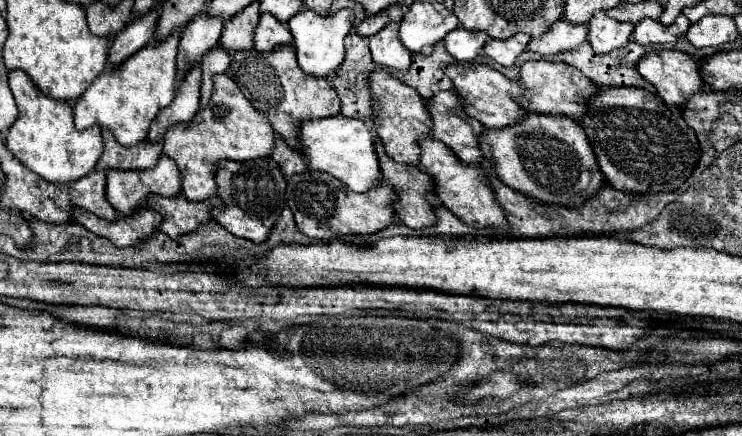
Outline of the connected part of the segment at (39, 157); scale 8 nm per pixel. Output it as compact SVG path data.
M22 70L10 72L10 90L20 114L6 136L6 146L26 168L48 182L72 182L96 168L96 162L102 156L104 148L100 126L76 130L72 102L42 94L40 88Z

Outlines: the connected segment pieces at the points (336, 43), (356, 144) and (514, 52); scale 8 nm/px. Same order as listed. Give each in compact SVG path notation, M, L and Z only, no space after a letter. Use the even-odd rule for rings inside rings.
M350 8L338 10L334 16L320 16L312 10L298 12L288 24L294 36L294 48L298 54L298 64L302 70L310 70L314 76L328 76L338 70L344 62L344 38L352 28L354 12Z
M320 118L320 120L306 120L298 130L300 154L310 170L320 170L330 176L336 176L354 192L366 192L380 182L380 166L378 156L372 148L374 126L368 120L354 120L354 118Z
M516 34L506 40L492 40L490 38L484 44L484 54L502 66L512 66L518 60L518 56L526 50L528 40L530 40L528 34Z

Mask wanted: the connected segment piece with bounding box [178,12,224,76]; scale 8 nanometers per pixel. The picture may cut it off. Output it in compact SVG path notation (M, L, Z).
M200 12L192 18L192 24L182 28L182 38L178 46L178 74L184 76L210 48L220 40L224 20L220 16L208 16Z

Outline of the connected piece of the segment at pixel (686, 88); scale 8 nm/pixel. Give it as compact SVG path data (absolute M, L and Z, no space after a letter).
M678 50L646 52L636 64L636 70L656 88L658 96L672 106L684 106L686 100L704 86L700 64Z

